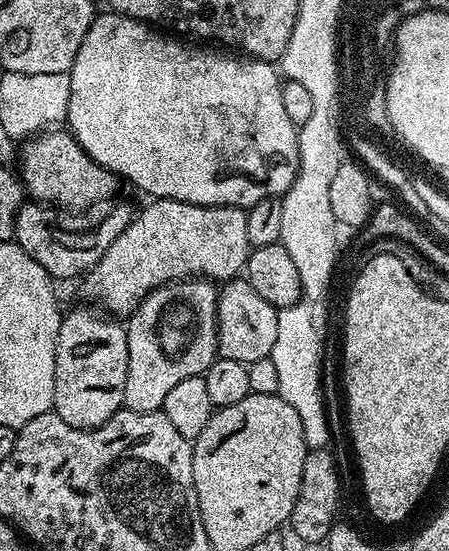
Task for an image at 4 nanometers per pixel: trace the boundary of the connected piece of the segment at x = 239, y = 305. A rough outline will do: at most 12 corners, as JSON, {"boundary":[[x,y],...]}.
{"boundary":[[245,277],[218,292],[218,353],[270,357],[279,308]]}

